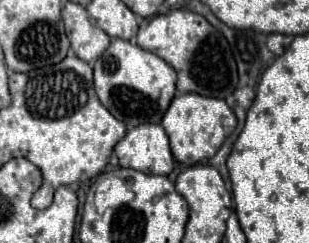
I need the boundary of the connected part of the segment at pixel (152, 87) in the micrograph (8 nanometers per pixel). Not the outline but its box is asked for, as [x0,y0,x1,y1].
[94,39,176,129]

